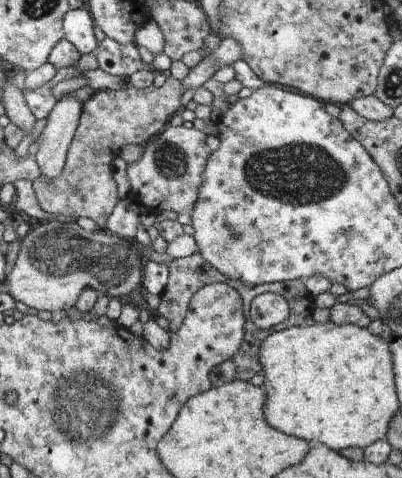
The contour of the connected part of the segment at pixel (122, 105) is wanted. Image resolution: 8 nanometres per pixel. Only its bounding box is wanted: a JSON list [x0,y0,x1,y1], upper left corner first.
[33,78,187,229]

